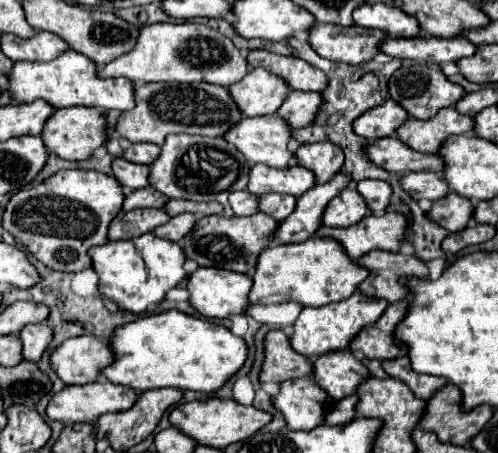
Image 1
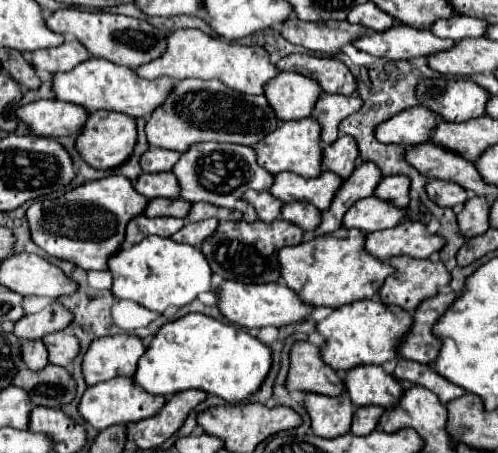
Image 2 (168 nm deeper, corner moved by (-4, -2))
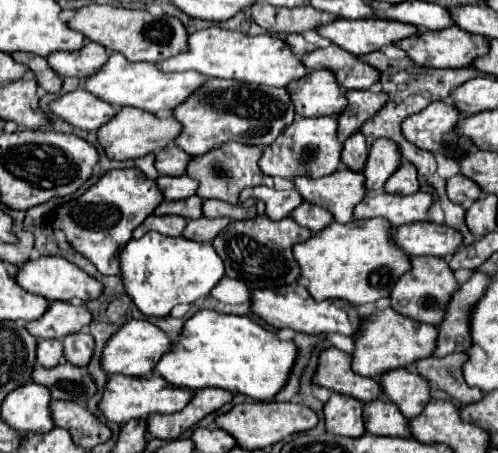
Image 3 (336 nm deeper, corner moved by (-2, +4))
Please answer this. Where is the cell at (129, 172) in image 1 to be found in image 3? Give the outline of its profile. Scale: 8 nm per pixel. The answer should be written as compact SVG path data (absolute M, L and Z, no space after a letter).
M158 176L156 178L158 188L162 190L166 200L184 200L192 194L196 194L198 182L188 176Z

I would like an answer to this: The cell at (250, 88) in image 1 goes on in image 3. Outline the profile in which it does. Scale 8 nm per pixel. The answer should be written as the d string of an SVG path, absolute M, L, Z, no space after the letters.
M328 70L306 72L302 80L292 80L286 90L290 92L290 100L294 100L298 116L330 116L342 112L346 106L344 92Z

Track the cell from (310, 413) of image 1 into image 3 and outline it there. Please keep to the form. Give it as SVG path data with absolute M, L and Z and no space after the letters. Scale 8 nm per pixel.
M332 394L324 404L324 424L326 432L338 436L362 436L364 420L362 420L362 402L344 394Z

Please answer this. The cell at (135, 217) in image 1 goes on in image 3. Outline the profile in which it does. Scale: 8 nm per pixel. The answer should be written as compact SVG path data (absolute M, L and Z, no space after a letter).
M150 214L136 230L134 230L134 238L142 238L146 232L154 230L154 232L160 232L160 234L166 234L166 236L180 236L182 230L186 226L186 218L182 216L156 216L156 214Z

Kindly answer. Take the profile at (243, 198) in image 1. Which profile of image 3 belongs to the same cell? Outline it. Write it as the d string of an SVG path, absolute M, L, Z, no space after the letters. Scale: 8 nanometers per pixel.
M268 186L260 188L246 188L239 196L239 201L244 202L250 197L260 198L266 204L266 216L272 220L282 220L290 216L290 212L302 202L302 196L296 190L276 190Z

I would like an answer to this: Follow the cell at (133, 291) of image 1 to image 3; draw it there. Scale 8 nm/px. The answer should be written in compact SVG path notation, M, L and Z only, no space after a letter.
M146 232L140 240L130 240L120 252L120 276L130 300L144 316L168 316L176 304L192 304L198 298L208 296L214 284L224 276L224 264L210 244L194 242L186 238L172 238L156 232Z

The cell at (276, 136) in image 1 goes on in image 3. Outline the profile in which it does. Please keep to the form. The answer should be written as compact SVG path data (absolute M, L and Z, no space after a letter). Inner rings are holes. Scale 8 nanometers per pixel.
M318 116L318 118L296 118L274 144L266 146L262 152L262 160L258 162L260 170L268 176L282 176L282 178L322 178L338 170L340 166L340 150L342 144L336 136L336 116ZM308 162L308 168L306 168Z

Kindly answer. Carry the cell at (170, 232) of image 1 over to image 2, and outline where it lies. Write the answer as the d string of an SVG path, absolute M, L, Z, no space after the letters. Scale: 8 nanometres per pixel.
M208 218L202 222L188 222L182 230L178 230L178 234L172 236L172 240L182 242L182 244L192 244L198 248L208 236L216 232L216 226L218 226L216 218Z

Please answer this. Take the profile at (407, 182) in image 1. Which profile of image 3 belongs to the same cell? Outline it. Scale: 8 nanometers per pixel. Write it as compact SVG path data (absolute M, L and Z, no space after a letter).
M456 174L456 176L446 180L446 194L454 204L464 204L466 200L470 204L482 196L482 190L470 178Z

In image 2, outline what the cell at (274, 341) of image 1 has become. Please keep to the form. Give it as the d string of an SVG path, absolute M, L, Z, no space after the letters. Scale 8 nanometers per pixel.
M296 342L290 354L286 388L324 396L338 396L344 394L344 380L322 360L318 346L310 342Z

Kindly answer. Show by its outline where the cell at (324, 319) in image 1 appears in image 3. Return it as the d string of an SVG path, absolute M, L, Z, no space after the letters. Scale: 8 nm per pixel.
M376 308L366 316L366 324L362 324L362 332L354 336L354 352L352 352L352 368L360 376L378 378L382 372L410 366L412 362L426 358L432 354L436 344L438 328L432 324L422 324L418 320L410 320L394 312L392 308Z

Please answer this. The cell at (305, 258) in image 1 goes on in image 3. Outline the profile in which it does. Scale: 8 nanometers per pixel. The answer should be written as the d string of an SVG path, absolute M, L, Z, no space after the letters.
M384 218L328 224L328 228L310 240L294 246L294 258L300 266L298 282L316 296L316 300L340 298L354 306L390 296L396 280L410 270L410 258L390 242L390 232L392 226Z

